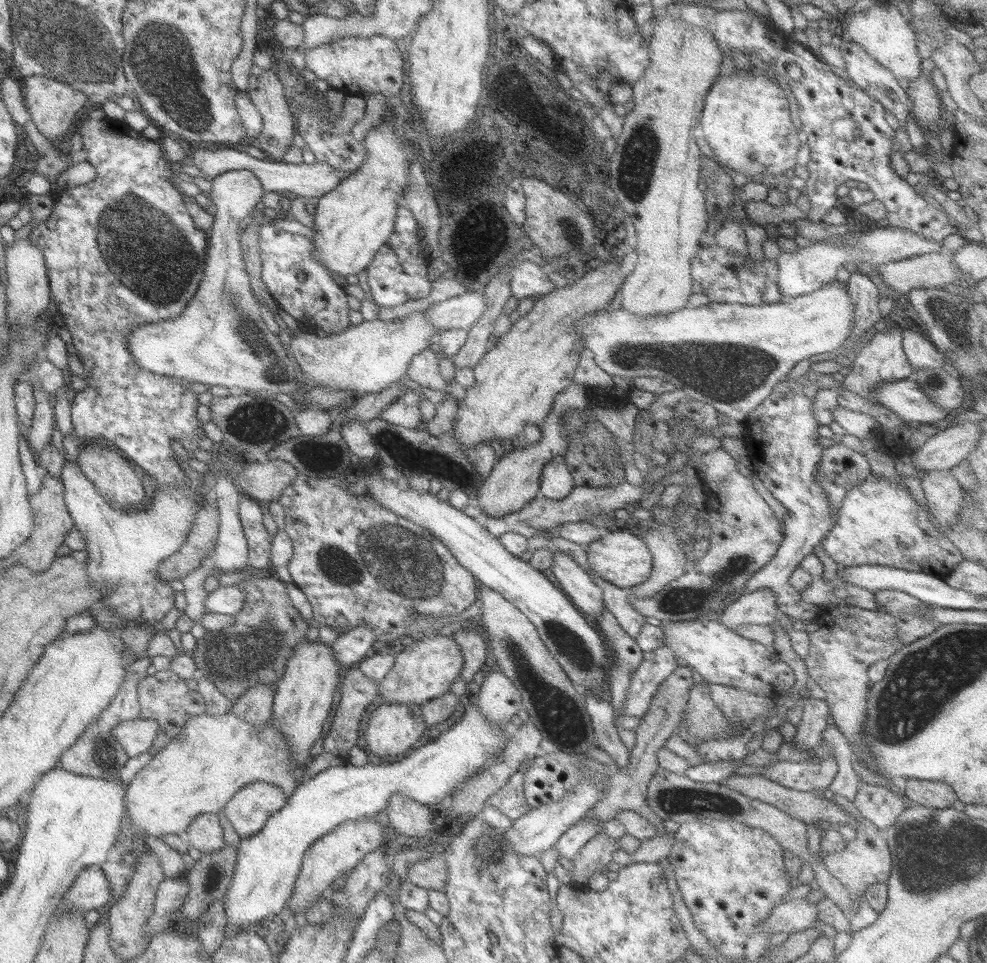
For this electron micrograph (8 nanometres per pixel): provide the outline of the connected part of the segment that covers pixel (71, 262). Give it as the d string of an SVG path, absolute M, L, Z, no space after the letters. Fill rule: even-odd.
M103 117L99 120L84 119L81 122L81 127L78 130L83 141L81 149L87 154L85 161L89 162L96 171L95 179L84 183L83 185L76 185L74 187L65 187L61 193L54 195L54 205L51 209L51 214L47 216L44 221L38 222L27 240L32 242L42 254L45 270L47 272L47 284L49 286L49 296L54 311L54 316L58 323L65 326L71 335L71 345L75 352L79 355L79 362L82 363L85 371L89 372L90 379L85 380L86 387L81 391L70 394L70 422L72 424L72 434L75 434L79 440L83 440L81 446L91 442L106 443L109 447L118 450L125 458L129 458L135 466L139 466L147 476L156 479L157 486L184 486L186 484L186 476L184 470L177 465L176 458L173 457L173 451L169 444L171 440L177 440L181 444L183 450L191 450L193 453L196 451L197 444L205 434L202 423L197 420L195 416L195 409L200 405L198 403L198 394L191 390L187 390L187 381L175 380L173 377L156 375L149 373L148 370L143 370L133 362L131 354L125 348L125 339L135 327L147 325L149 323L157 323L161 320L173 319L179 317L183 313L183 309L187 302L191 300L197 286L201 281L201 274L203 263L206 257L207 248L207 233L198 229L192 221L190 214L187 212L184 198L181 197L182 193L179 189L175 188L172 170L175 165L169 163L164 157L163 150L159 140L146 139L141 135L141 132L135 132L122 124L122 121Z

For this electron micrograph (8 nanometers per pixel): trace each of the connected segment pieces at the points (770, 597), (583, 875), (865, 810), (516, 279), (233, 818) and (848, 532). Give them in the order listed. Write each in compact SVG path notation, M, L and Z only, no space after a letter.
M761 588L731 600L716 620L734 630L743 623L770 625L778 614L773 592Z
M599 832L585 843L570 860L571 869L568 873L571 883L582 886L592 874L604 872L605 866L612 860L614 850L617 849L616 842L605 833Z
M863 782L858 783L852 803L861 817L879 830L894 824L906 805L885 787Z
M516 260L509 274L510 296L516 301L530 297L537 299L556 288L547 277L548 272L529 261Z
M253 782L231 796L221 809L239 839L261 831L269 816L285 804L281 789L265 782Z
M872 473L847 491L835 512L834 525L820 542L822 552L840 568L883 566L945 578L962 562L959 551L931 525L907 489L897 487L895 481L876 477Z

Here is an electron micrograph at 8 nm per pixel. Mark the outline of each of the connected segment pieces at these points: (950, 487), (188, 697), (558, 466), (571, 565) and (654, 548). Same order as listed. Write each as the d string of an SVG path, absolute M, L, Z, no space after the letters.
M948 470L925 473L920 478L920 485L929 512L945 530L949 530L964 503L963 489Z
M169 669L156 671L153 675L142 678L137 685L137 702L140 706L140 718L143 720L155 721L158 726L158 733L151 743L147 752L156 752L165 747L175 735L181 730L183 723L191 716L203 714L204 702L200 694L189 689L185 681L175 676Z
M555 455L542 466L538 480L538 489L534 498L559 500L567 496L575 486L569 469L561 455Z
M553 552L553 562L550 567L551 579L566 594L572 605L596 620L598 612L603 608L602 592L594 580L567 554Z
M659 520L655 522L656 526L648 528L642 538L652 559L650 573L643 582L627 589L629 597L647 598L687 569L685 555L673 529Z

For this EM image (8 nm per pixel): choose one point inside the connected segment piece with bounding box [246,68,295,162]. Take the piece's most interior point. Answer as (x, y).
(277, 130)

